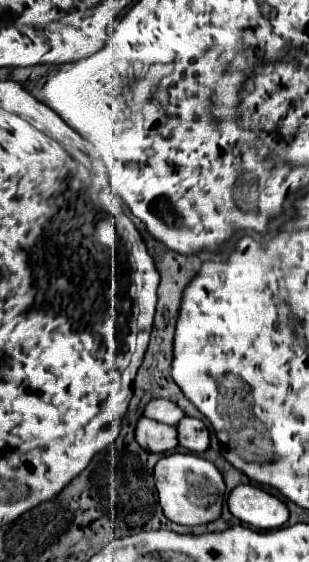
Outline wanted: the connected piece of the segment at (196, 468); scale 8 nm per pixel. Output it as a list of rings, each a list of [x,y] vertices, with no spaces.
[[[166,454],[154,466],[154,482],[160,496],[160,506],[164,516],[170,522],[182,526],[206,526],[220,518],[224,500],[226,500],[226,484],[220,470],[196,454]]]

